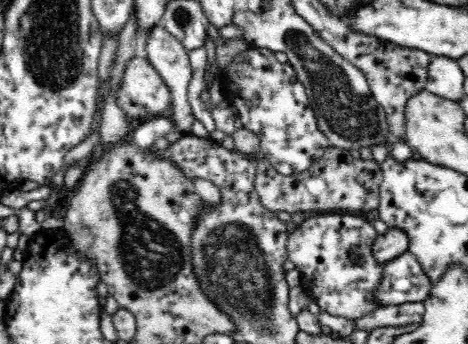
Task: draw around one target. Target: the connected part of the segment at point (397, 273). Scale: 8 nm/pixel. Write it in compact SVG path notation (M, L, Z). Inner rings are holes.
M409 250L384 265L381 285L374 291L380 305L417 303L427 299L433 284Z

